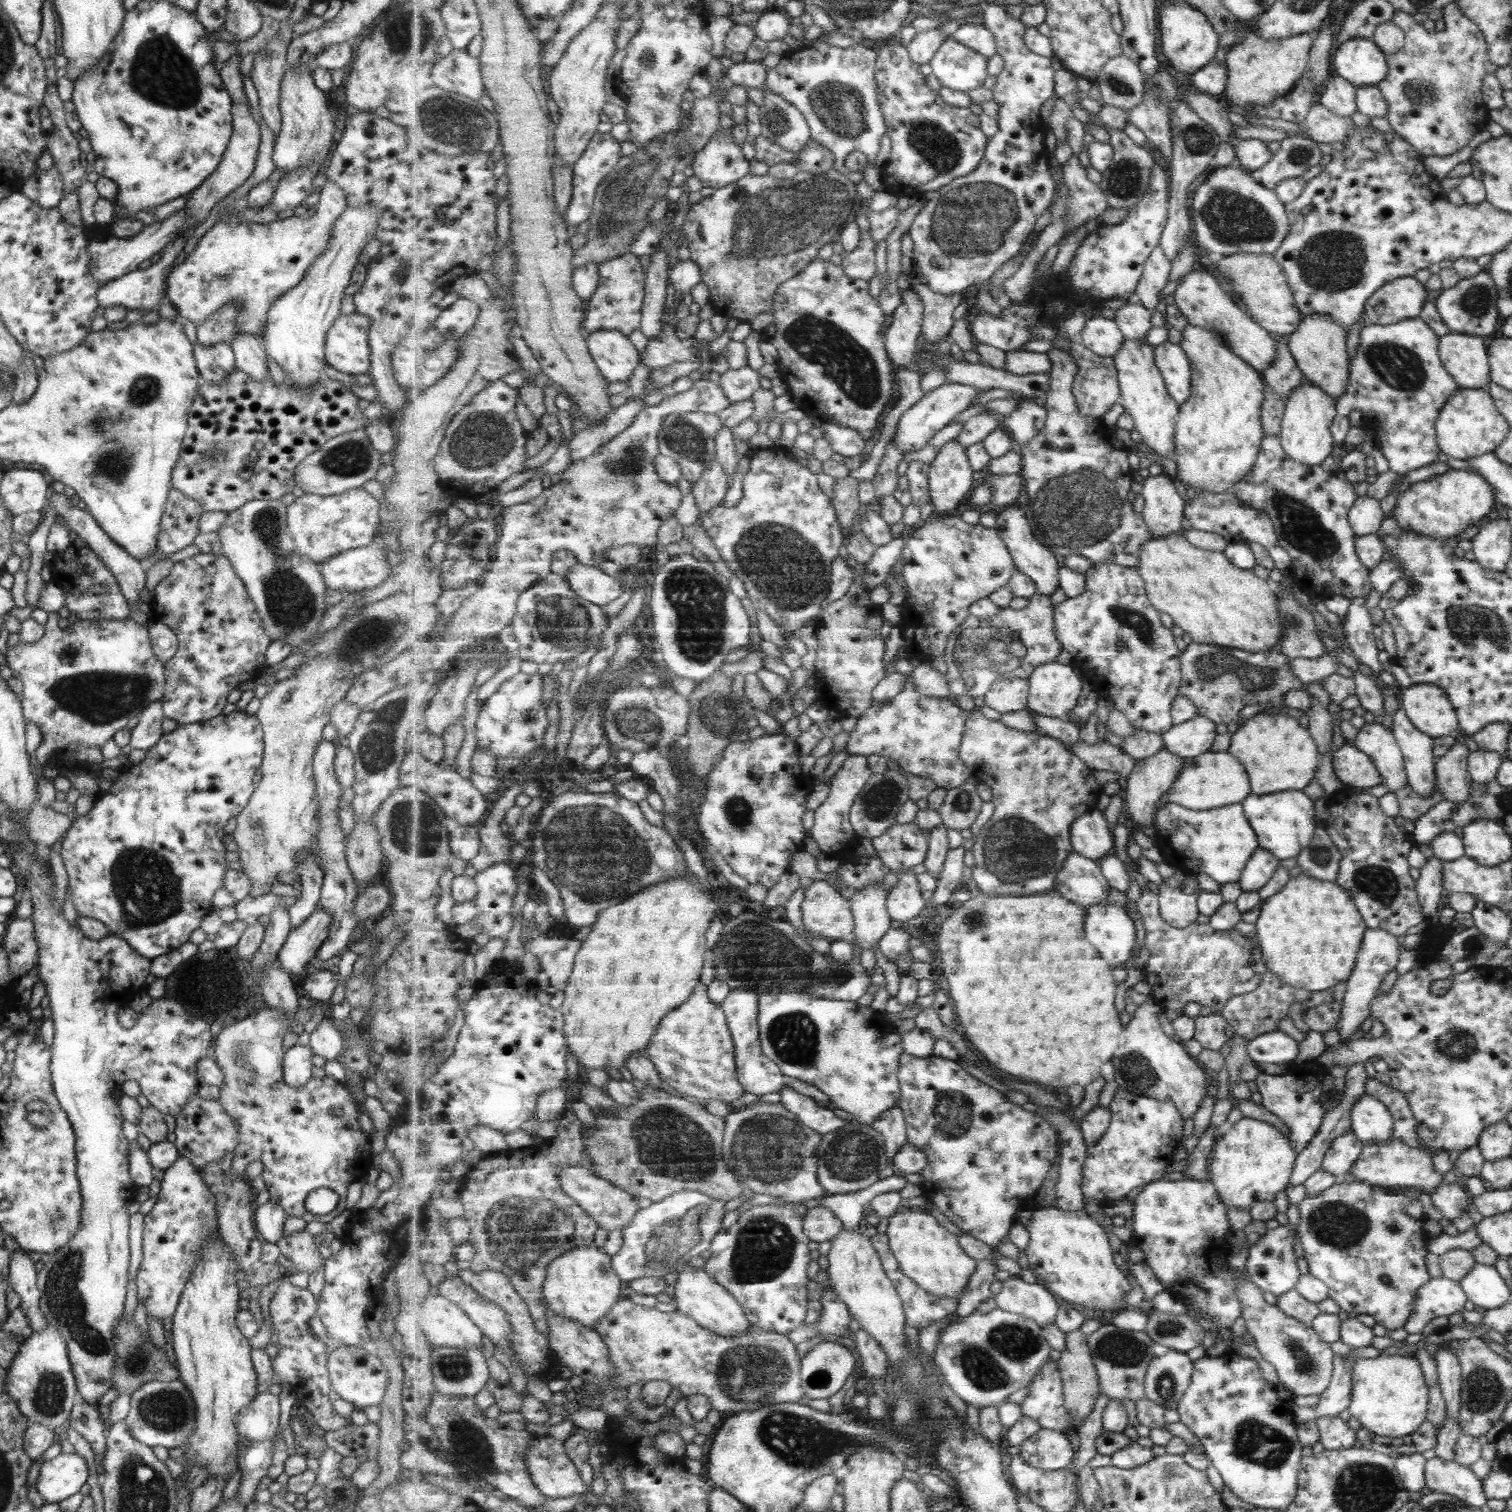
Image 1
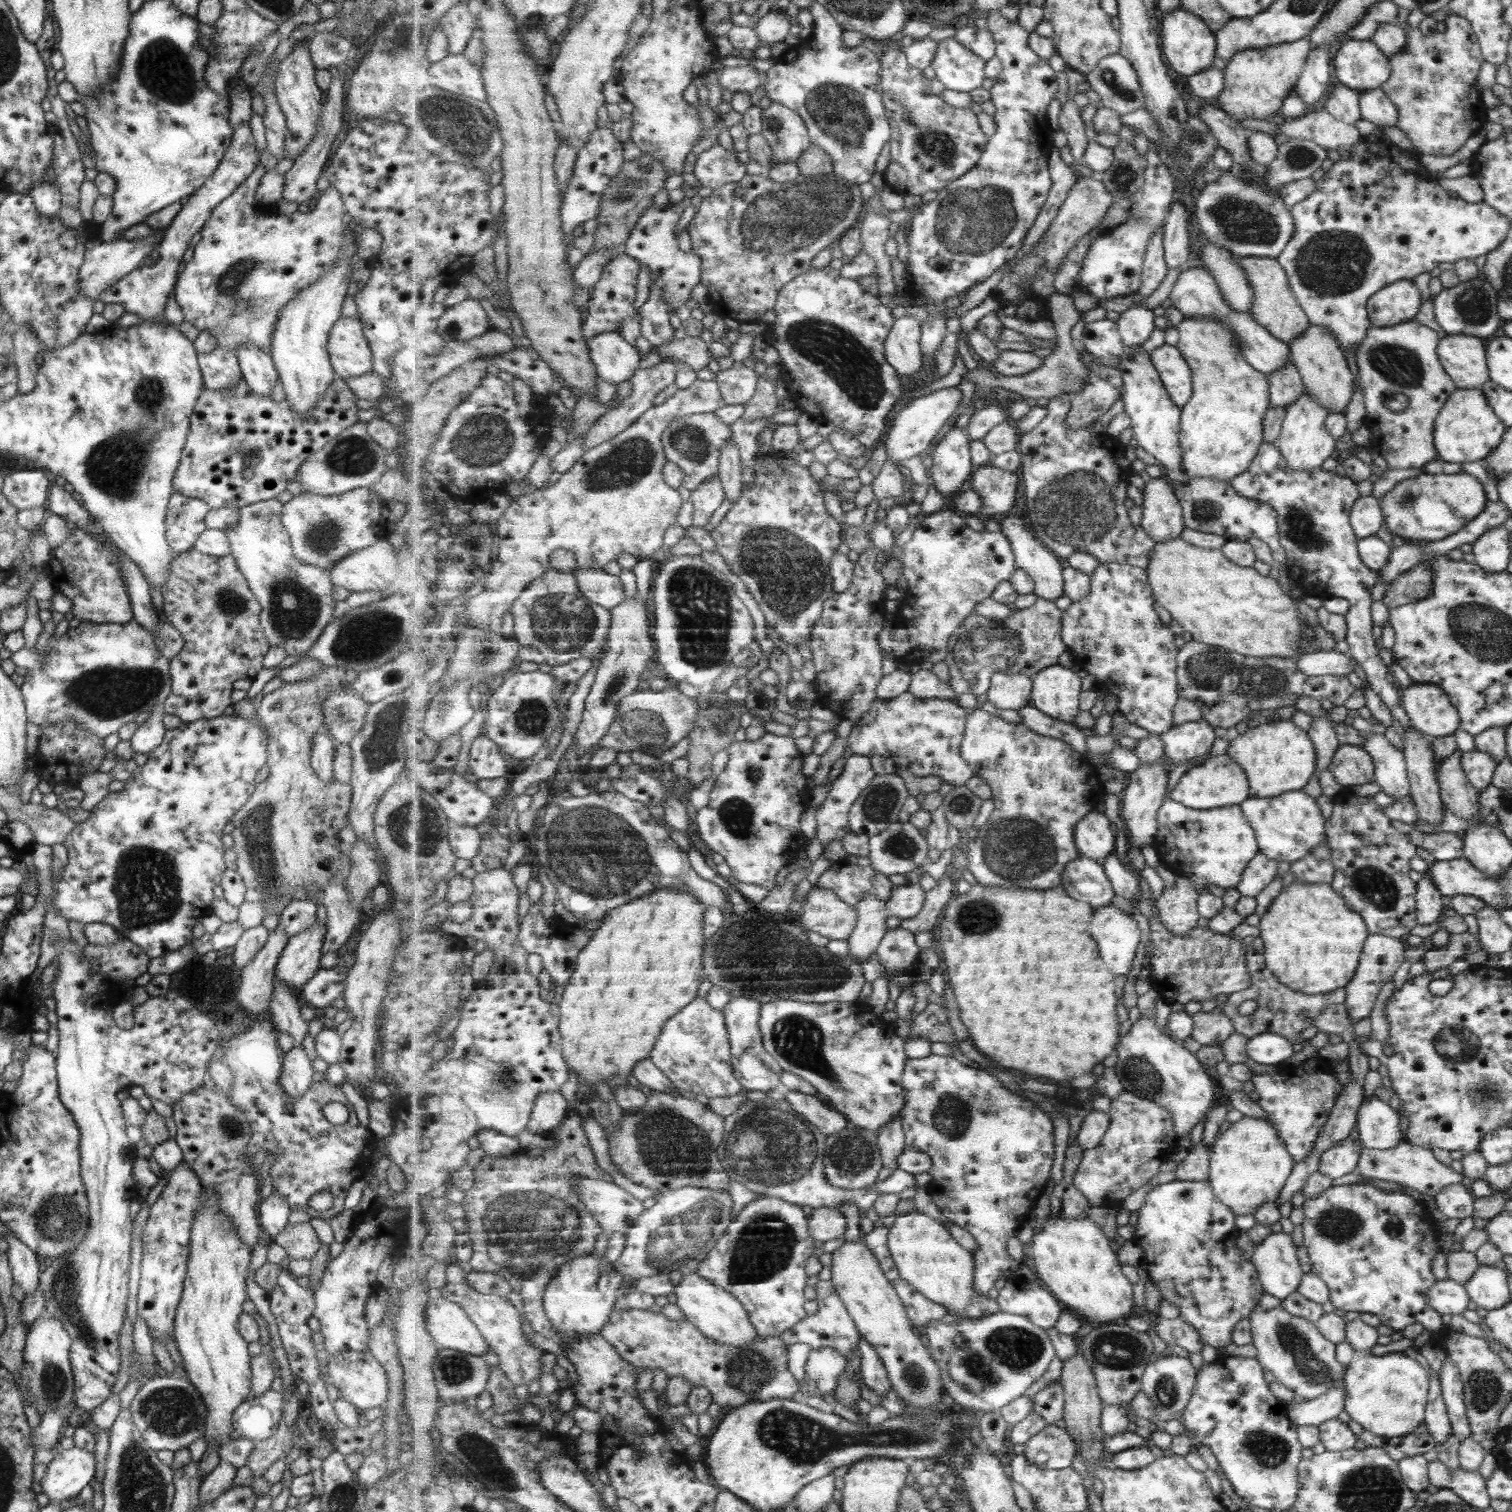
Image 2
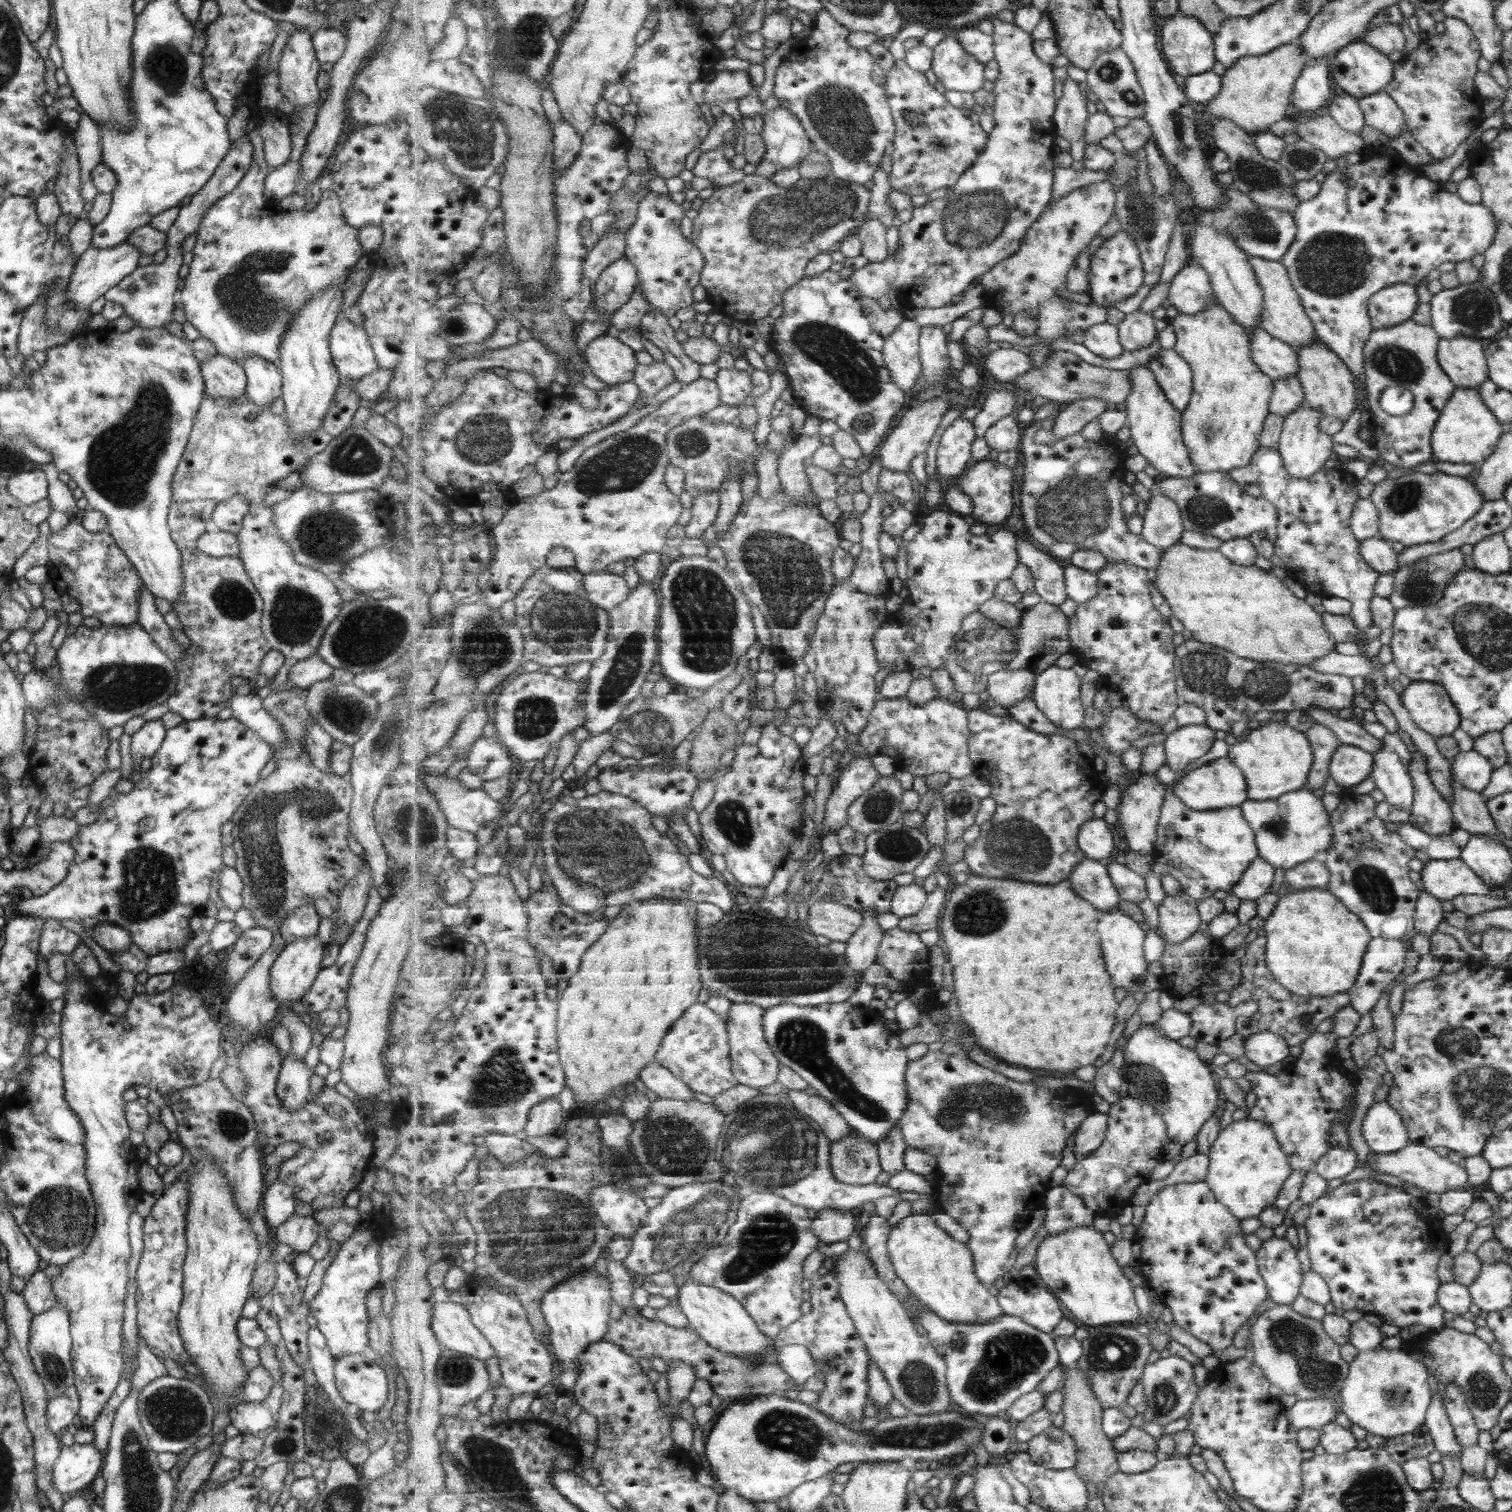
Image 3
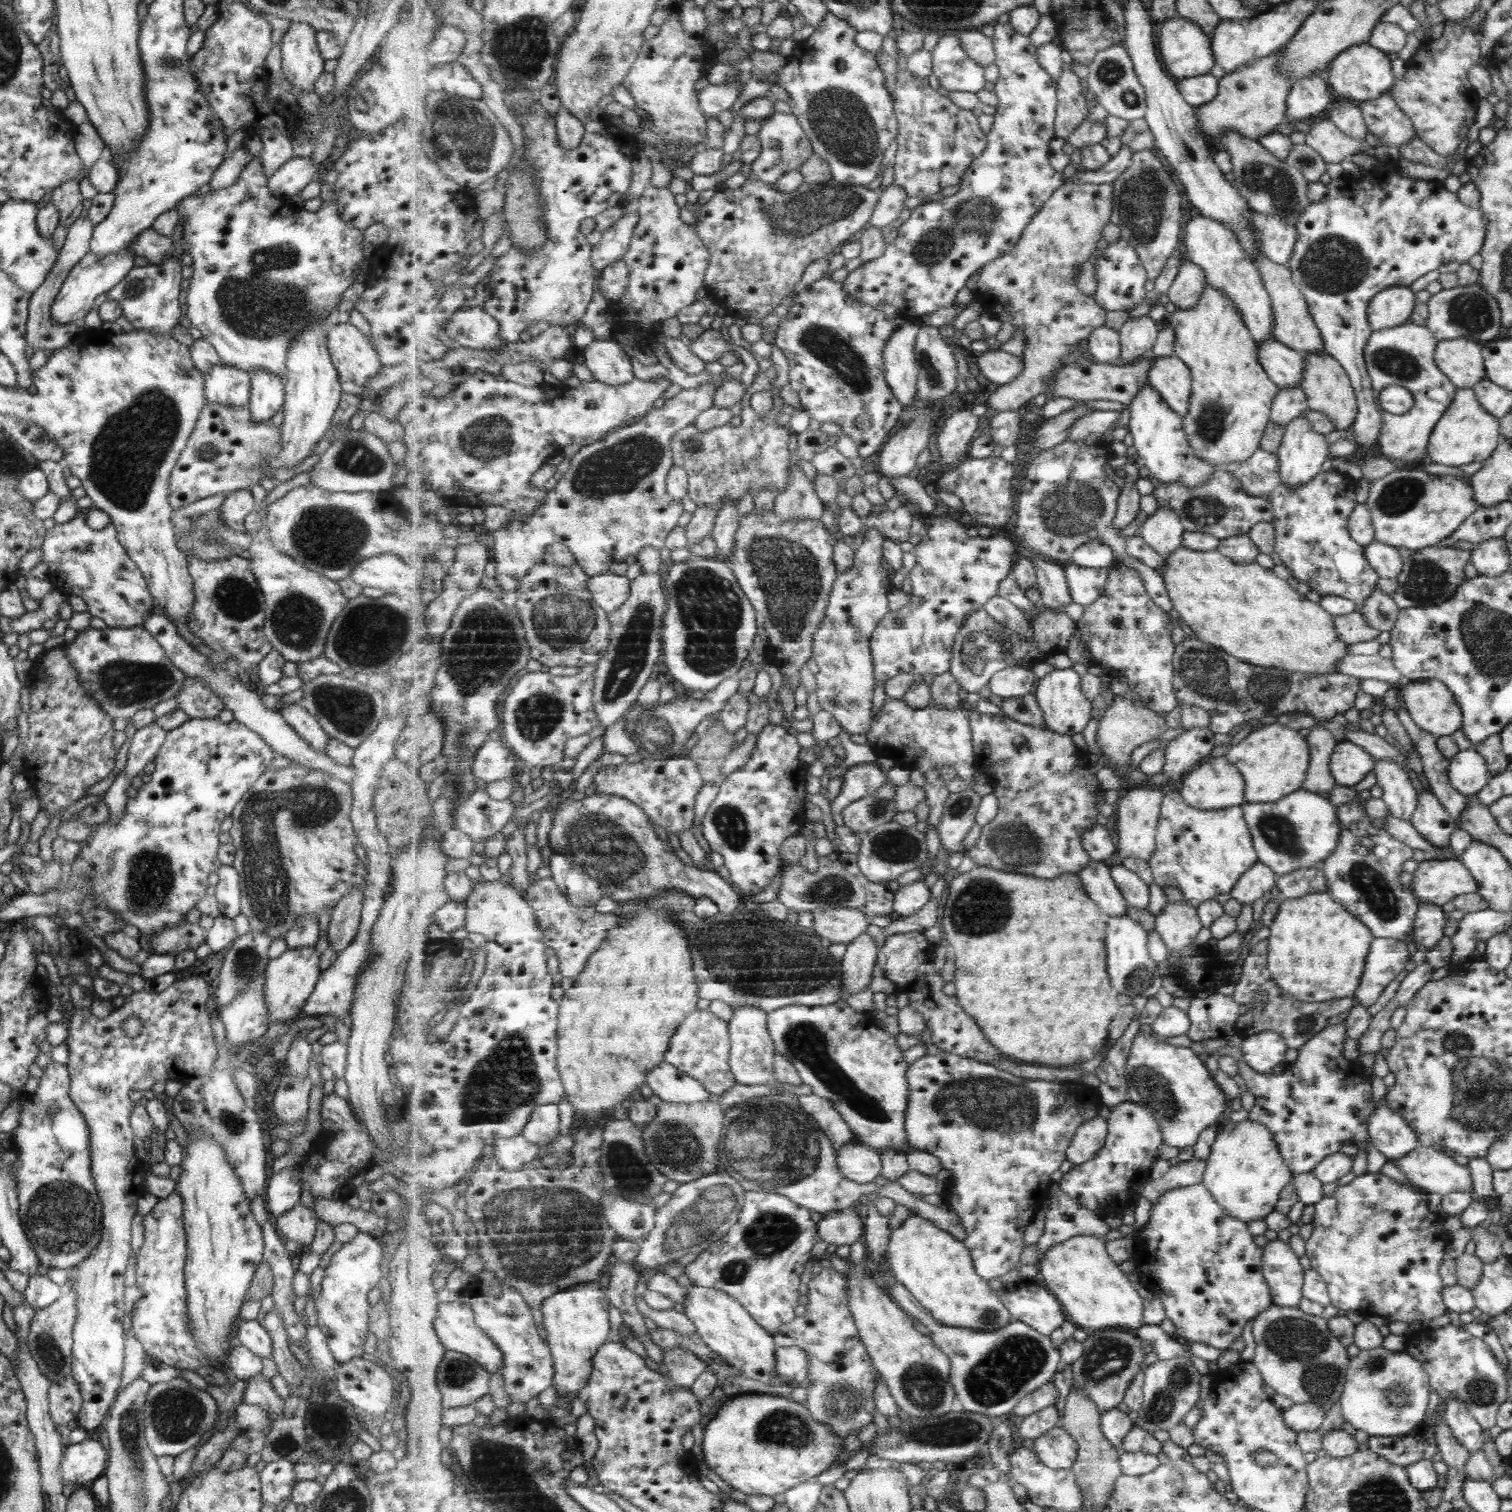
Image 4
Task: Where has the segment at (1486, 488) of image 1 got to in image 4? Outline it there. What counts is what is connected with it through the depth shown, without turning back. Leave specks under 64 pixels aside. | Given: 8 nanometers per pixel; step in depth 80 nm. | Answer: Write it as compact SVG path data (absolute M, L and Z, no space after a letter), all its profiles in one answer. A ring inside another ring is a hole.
M1413 467L1395 468L1383 478L1369 481L1363 506L1369 510L1375 541L1414 551L1435 546L1447 538L1478 508L1467 482L1452 475L1428 474Z

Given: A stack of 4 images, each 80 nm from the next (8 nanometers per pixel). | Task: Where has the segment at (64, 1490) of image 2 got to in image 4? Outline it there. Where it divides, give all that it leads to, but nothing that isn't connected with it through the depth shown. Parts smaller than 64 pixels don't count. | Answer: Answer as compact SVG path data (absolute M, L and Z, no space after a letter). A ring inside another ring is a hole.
M86 1438L79 1443L66 1443L59 1462L62 1485L71 1484L75 1489L90 1484L102 1475L106 1458L107 1452L98 1440Z

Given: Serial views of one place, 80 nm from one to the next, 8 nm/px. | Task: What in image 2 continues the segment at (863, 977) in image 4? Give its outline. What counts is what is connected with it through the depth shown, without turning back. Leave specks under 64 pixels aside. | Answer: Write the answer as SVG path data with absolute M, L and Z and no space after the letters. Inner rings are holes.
M869 895L855 906L858 912L856 929L848 938L850 954L863 963L876 954L887 932L888 906L878 896Z

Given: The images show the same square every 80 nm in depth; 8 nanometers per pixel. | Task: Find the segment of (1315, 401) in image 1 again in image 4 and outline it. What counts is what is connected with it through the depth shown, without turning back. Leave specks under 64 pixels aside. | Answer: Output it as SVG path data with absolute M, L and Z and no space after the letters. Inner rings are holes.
M1303 415L1292 418L1283 426L1279 446L1273 453L1277 457L1279 478L1288 489L1309 482L1321 470L1325 459L1330 457L1325 437L1310 427Z

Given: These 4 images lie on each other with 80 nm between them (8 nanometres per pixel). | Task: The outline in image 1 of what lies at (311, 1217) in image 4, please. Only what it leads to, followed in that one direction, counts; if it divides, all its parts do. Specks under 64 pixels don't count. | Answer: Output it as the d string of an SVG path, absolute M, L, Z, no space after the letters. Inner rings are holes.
M303 1228L302 1231L293 1232L285 1238L281 1237L276 1245L281 1256L291 1261L297 1273L306 1272L311 1275L317 1269L321 1270L324 1265L317 1250L320 1242L321 1239L313 1238Z

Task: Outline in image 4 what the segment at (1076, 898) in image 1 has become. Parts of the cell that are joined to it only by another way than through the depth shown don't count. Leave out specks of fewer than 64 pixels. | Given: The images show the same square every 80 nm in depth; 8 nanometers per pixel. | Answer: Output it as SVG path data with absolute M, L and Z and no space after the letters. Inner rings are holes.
M1093 861L1078 872L1088 895L1111 917L1128 915L1128 902L1112 877L1111 863Z

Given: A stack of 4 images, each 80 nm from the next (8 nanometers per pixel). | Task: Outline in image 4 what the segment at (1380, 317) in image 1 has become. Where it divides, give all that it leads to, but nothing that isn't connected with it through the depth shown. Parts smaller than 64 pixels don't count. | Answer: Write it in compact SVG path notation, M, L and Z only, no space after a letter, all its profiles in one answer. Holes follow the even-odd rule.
M1392 286L1377 292L1366 309L1370 330L1393 328L1407 322L1415 303L1414 294L1408 287Z

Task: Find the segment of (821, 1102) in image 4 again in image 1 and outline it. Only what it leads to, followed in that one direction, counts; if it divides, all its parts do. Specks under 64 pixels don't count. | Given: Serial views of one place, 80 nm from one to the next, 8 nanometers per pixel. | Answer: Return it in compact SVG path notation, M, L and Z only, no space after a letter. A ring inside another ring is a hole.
M785 1085L781 1090L781 1101L806 1126L826 1135L842 1129L849 1122L837 1116L836 1110L821 1106L809 1095L801 1094L793 1087Z

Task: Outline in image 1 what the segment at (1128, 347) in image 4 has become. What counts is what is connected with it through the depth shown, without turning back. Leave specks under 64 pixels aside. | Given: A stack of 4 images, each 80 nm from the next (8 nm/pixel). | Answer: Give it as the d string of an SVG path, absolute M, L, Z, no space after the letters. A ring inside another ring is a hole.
M1134 299L1116 310L1114 319L1118 322L1126 339L1145 339L1153 328L1151 314L1153 311Z

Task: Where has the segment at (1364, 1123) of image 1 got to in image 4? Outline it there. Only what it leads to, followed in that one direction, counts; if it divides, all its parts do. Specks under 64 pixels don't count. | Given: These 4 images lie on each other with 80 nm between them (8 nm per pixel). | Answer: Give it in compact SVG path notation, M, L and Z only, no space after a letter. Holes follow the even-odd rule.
M1385 1105L1376 1106L1370 1112L1366 1131L1370 1145L1389 1160L1401 1158L1419 1145L1403 1117Z

